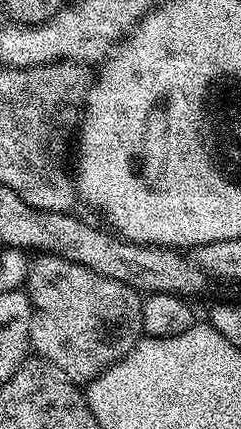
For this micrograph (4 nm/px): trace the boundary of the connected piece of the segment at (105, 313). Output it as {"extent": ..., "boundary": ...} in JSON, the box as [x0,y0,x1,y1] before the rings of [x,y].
{"extent":[25,253,144,382],"boundary":[[[40,253],[27,267],[25,289],[31,297],[31,349],[53,364],[70,382],[92,382],[102,370],[134,348],[144,337],[140,291],[109,280],[81,264]]]}

